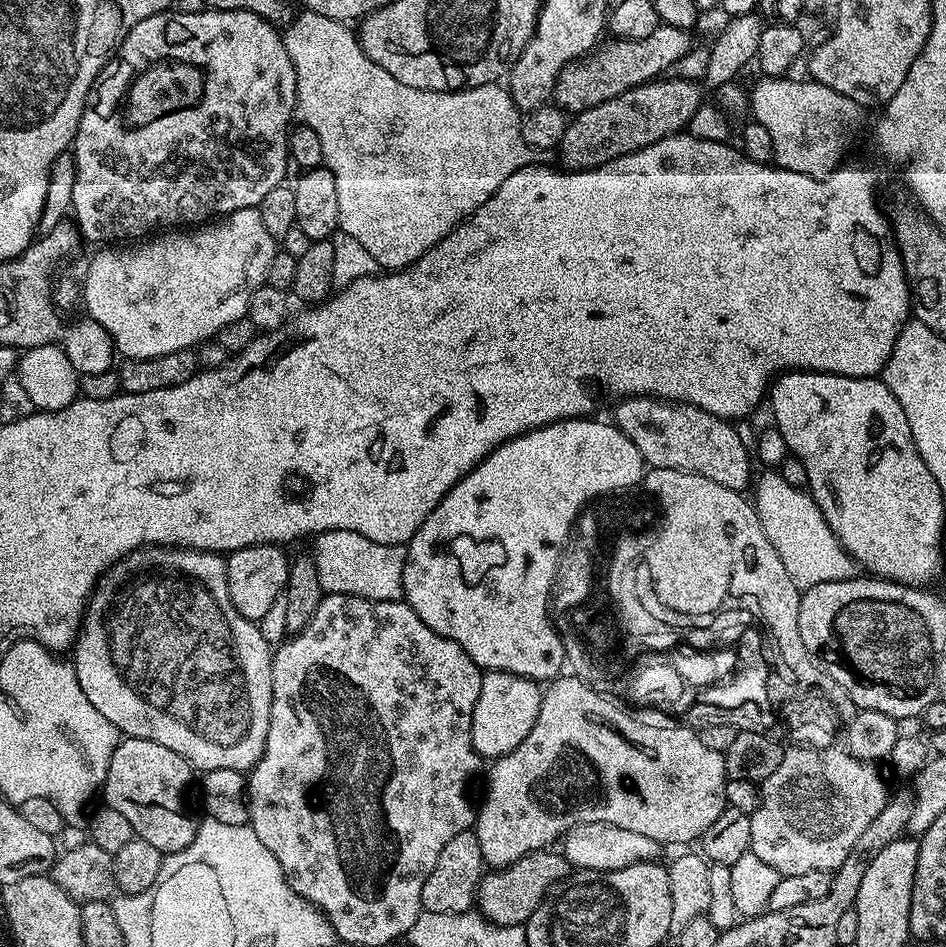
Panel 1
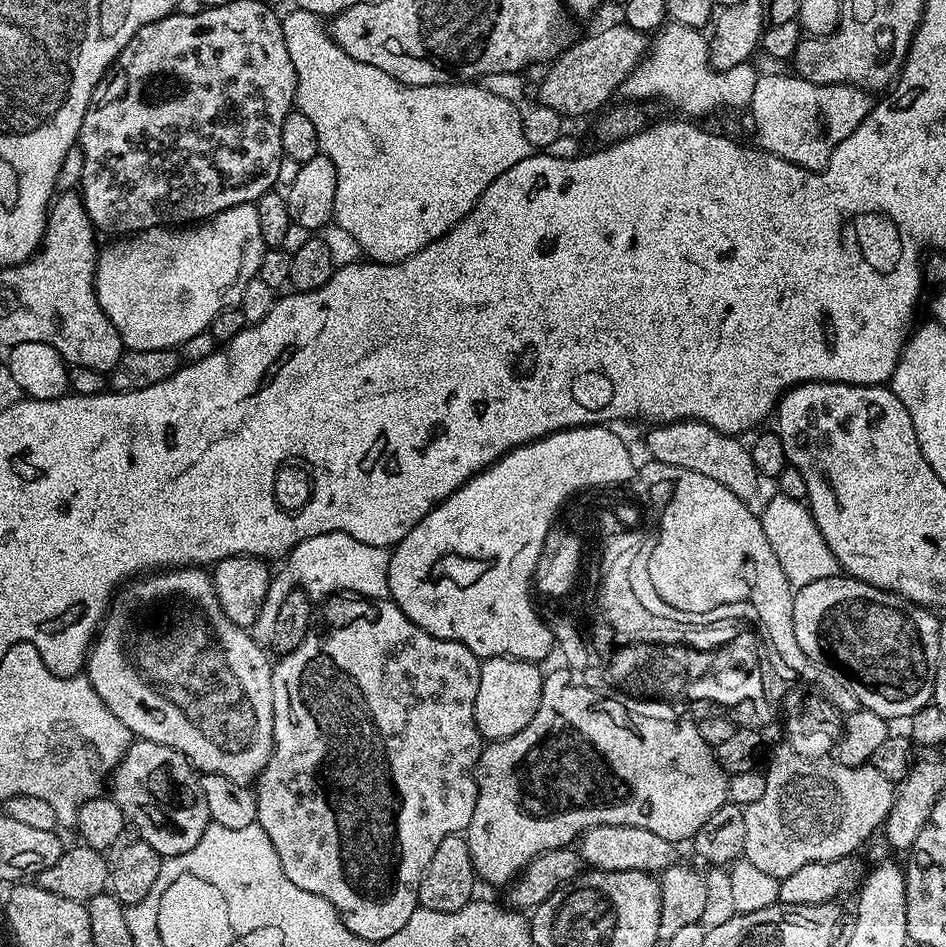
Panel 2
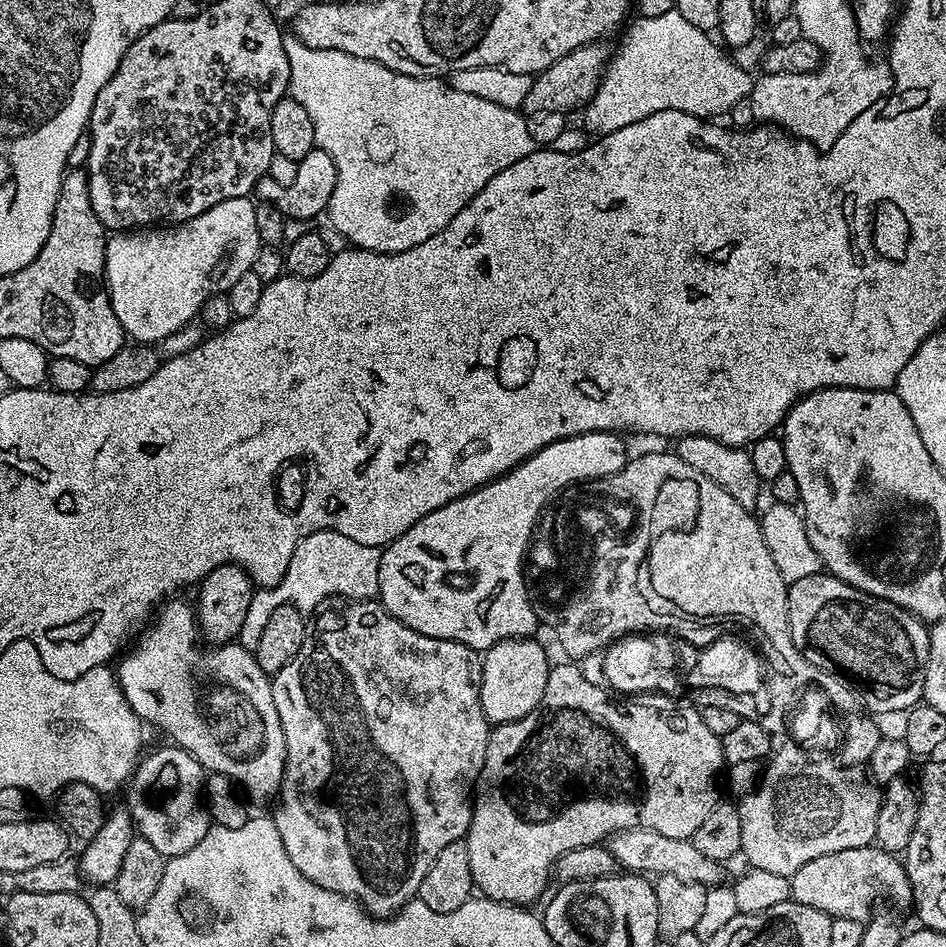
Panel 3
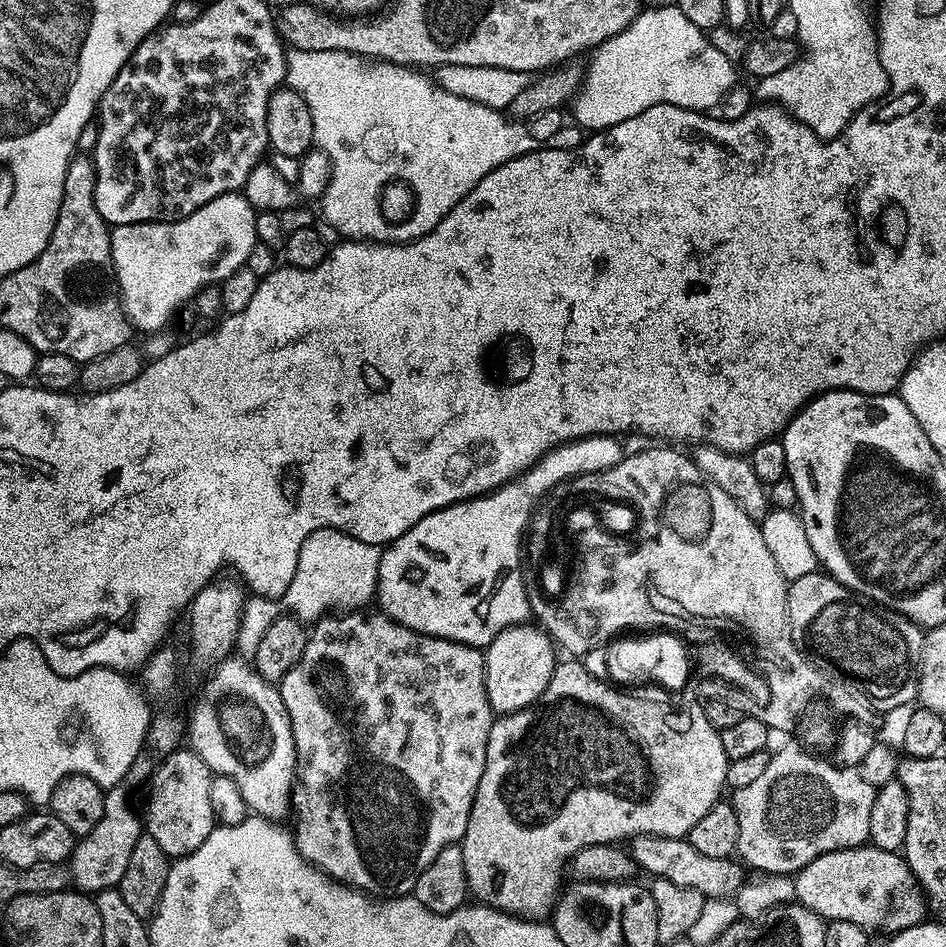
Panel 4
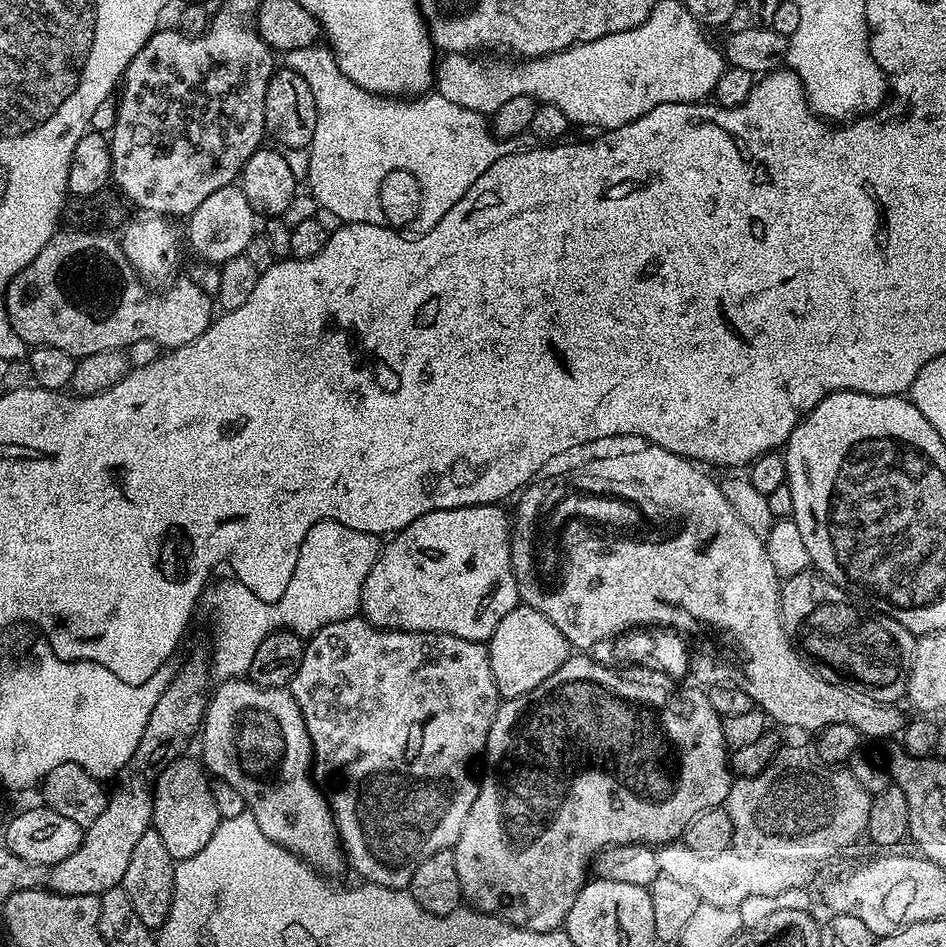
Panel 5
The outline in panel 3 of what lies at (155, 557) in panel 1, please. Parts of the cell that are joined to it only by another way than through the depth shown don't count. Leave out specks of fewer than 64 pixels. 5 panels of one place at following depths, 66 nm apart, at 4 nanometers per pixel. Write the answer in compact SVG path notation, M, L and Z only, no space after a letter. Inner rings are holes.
M180 598L169 599L155 613L143 633L144 638L136 646L137 652L130 653L121 662L120 672L118 668L118 683L126 702L140 721L148 723L149 720L154 727L162 728L172 739L169 741L175 747L185 748L201 768L209 773L229 776L249 797L252 795L256 800L275 797L280 791L280 783L284 781L286 738L274 706L269 673L258 666L255 655L249 649L239 642L233 642L221 644L212 650L208 661L200 668L200 681L192 684L192 643L198 640L196 614L191 603L176 599Z

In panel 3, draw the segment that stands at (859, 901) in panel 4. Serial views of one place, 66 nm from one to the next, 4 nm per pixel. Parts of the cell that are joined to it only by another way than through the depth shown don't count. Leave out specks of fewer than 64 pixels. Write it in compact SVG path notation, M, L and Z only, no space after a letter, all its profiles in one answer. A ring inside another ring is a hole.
M875 846L822 854L822 858L814 858L806 862L806 866L797 870L790 879L792 881L791 899L797 900L802 906L814 906L814 910L822 910L827 916L833 918L867 921L873 915L872 907L879 902L880 896L884 900L893 900L900 908L909 907L912 904L912 883L908 881L908 872L903 863L893 853L883 852Z

